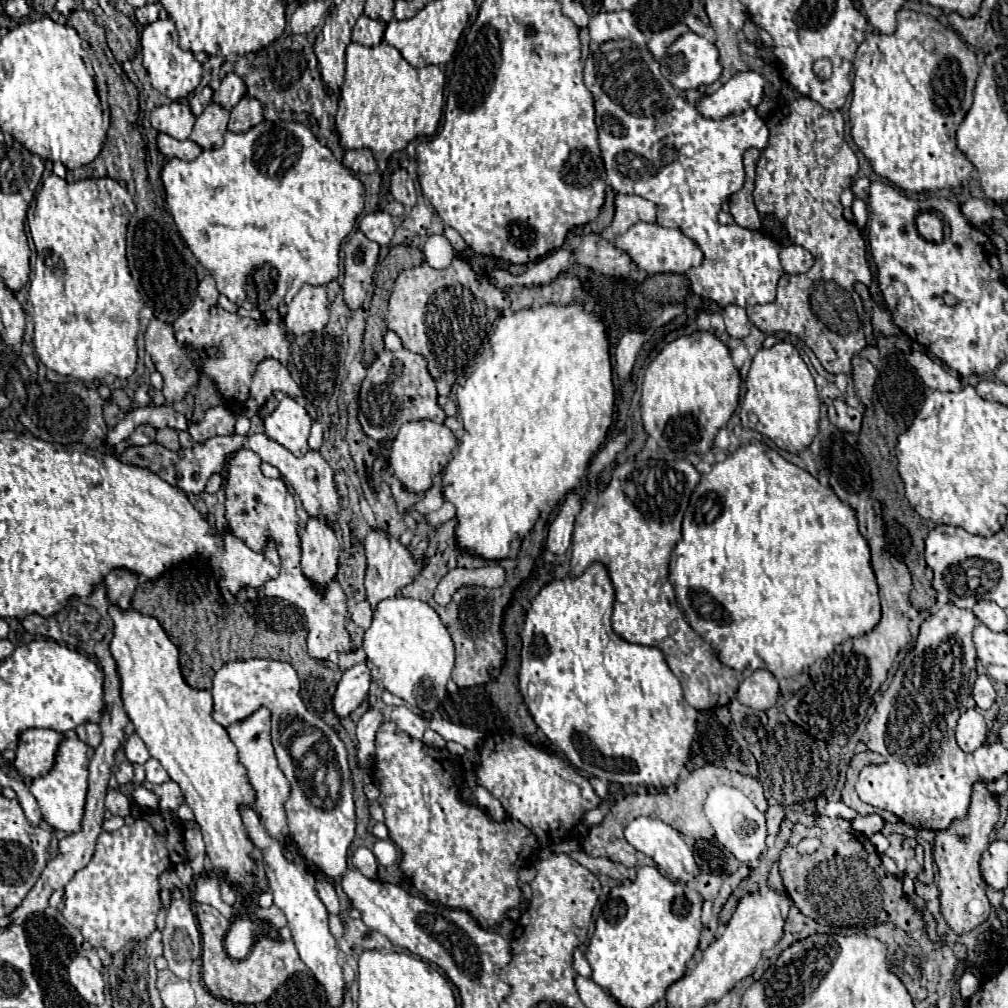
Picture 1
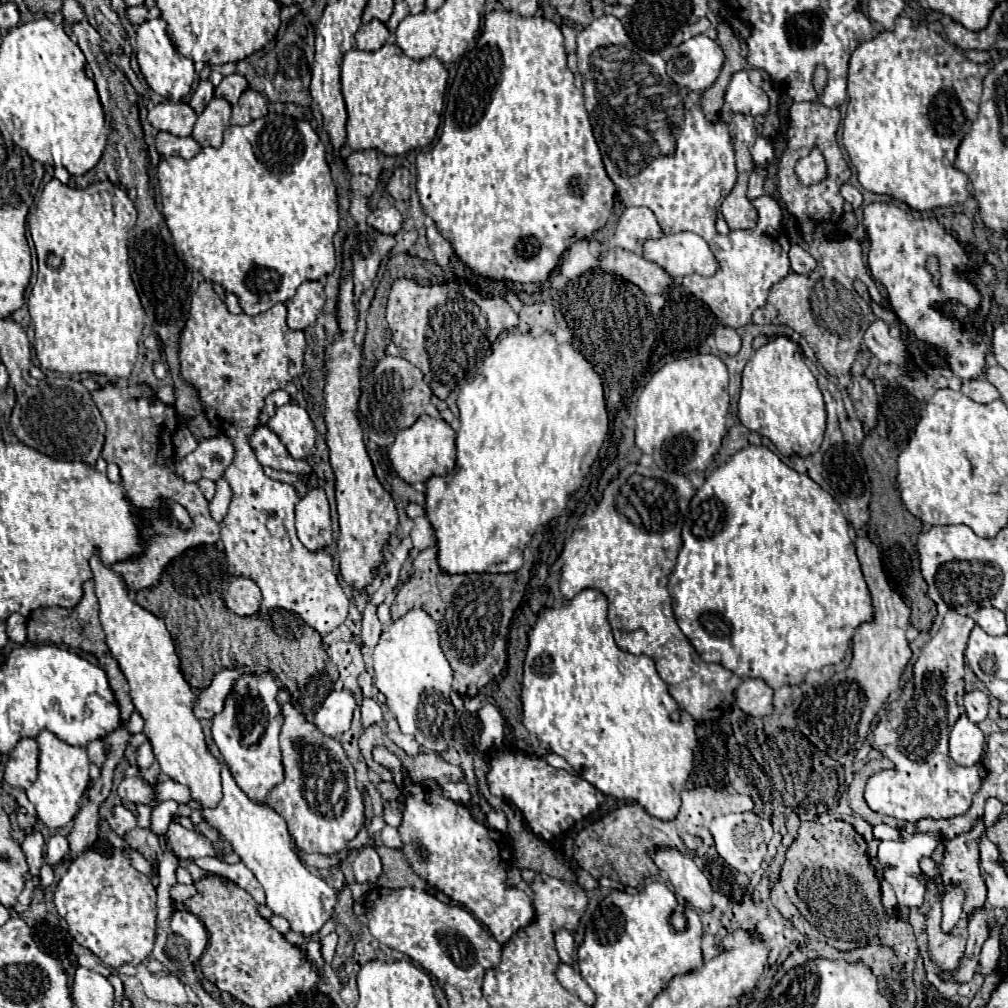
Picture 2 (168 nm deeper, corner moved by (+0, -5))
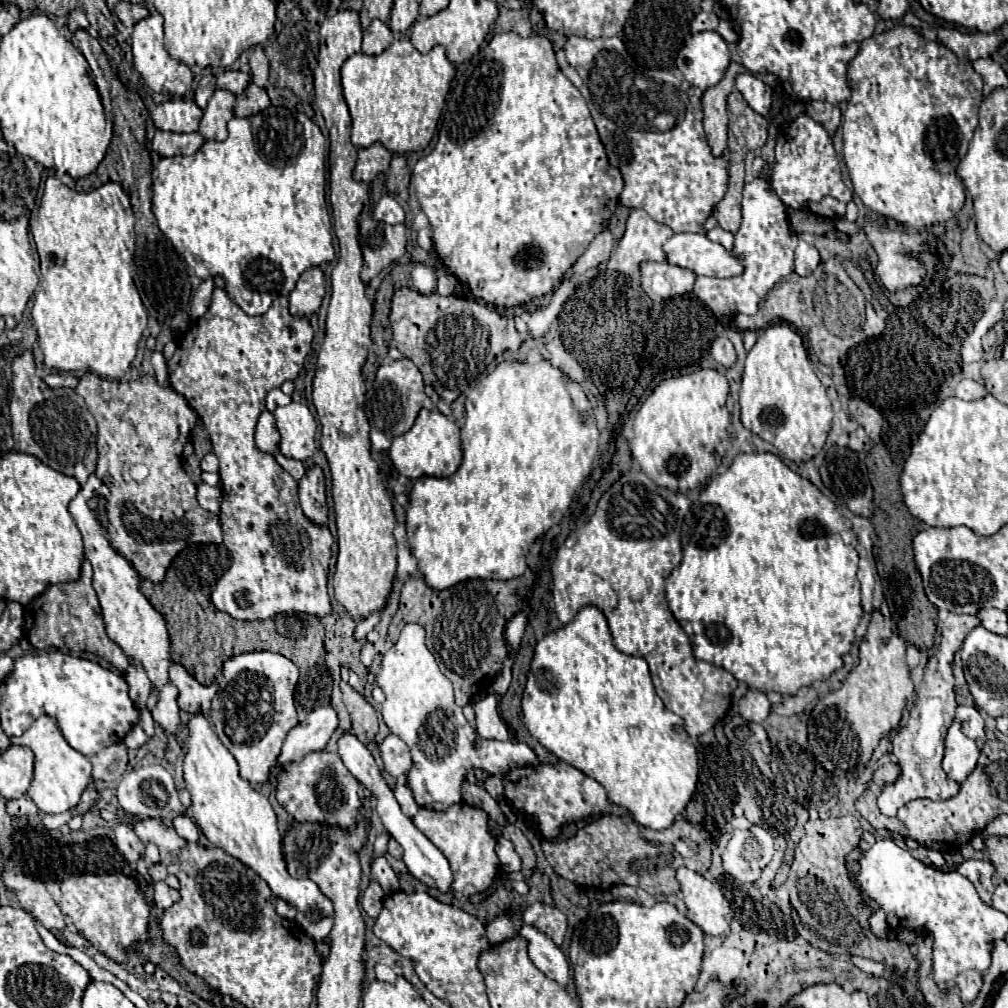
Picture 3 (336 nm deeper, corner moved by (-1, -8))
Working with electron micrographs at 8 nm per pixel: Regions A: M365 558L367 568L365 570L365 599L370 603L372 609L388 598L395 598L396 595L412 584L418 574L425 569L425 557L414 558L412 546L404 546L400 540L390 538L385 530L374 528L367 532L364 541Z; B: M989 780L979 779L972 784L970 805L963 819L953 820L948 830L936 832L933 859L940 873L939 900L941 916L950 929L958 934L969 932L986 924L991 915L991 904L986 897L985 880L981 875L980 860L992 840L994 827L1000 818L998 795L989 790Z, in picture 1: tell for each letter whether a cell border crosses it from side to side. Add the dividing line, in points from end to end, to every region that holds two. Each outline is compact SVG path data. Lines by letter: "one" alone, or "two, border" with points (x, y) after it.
A: one
B: one

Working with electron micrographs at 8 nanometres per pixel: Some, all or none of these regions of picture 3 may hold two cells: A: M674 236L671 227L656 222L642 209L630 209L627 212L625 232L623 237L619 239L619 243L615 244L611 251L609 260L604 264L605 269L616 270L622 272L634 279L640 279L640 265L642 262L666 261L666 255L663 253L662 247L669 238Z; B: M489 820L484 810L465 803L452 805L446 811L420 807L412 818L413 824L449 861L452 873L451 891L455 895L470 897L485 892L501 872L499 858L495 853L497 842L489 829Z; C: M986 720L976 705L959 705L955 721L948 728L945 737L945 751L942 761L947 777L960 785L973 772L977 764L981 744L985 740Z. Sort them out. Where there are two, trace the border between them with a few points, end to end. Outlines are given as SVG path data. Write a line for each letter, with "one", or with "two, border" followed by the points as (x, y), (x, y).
A: one
B: one
C: two, border (955, 721), (959, 723), (962, 730), (969, 737), (978, 741)

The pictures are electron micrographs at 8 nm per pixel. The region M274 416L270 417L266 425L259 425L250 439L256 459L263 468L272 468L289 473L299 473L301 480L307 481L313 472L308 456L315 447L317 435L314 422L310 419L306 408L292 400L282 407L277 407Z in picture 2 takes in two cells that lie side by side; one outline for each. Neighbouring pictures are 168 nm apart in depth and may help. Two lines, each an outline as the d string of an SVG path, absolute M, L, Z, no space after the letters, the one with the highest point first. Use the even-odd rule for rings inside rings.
M292 400L275 411L268 420L268 427L278 435L291 457L296 460L308 459L315 447L317 432L306 408Z
M259 425L250 439L256 459L263 468L272 468L289 473L299 473L301 480L307 481L313 472L308 459L296 460L288 453L278 435L266 425Z

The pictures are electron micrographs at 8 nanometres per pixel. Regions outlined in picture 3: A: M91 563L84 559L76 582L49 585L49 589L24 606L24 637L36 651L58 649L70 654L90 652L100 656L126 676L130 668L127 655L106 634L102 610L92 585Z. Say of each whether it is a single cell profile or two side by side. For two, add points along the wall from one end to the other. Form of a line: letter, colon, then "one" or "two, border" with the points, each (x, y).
A: one

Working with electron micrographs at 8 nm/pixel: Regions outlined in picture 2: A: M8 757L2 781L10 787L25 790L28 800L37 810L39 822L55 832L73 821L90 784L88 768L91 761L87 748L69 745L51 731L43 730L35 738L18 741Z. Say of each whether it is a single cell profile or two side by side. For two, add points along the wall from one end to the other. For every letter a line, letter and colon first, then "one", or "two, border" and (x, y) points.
A: two, border (35, 738), (38, 751), (37, 775), (25, 790)

